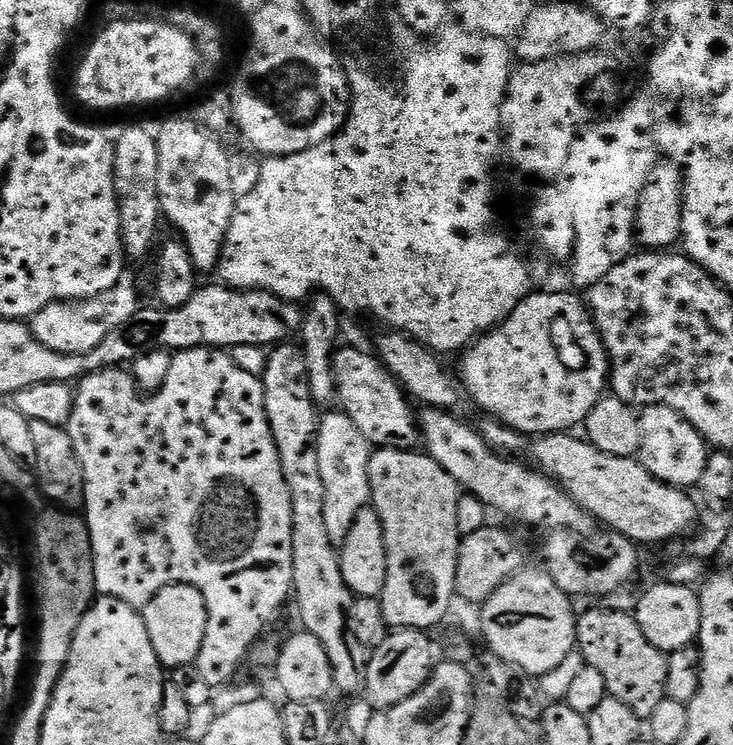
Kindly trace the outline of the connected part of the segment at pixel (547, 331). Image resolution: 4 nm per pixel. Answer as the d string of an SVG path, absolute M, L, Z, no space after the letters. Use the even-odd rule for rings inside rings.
M575 290L556 291L539 292L537 296L530 297L516 316L506 317L459 357L458 380L467 399L469 396L485 412L485 417L499 420L508 428L520 425L533 432L576 430L587 422L592 411L603 400L613 395L609 339L603 331L584 333L584 324L597 323L598 320L593 301Z

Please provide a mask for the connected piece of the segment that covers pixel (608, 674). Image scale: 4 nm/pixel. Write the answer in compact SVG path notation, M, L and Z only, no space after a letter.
M600 603L587 608L590 609L581 611L576 617L575 651L578 656L580 652L587 668L606 681L606 690L611 699L626 706L626 710L634 710L634 714L647 722L654 710L662 706L666 694L668 662L665 653L646 642L646 634L642 634L631 611L623 612L623 607Z

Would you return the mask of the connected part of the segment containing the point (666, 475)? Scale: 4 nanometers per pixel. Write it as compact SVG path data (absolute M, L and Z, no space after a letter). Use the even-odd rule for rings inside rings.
M645 404L639 409L640 442L638 445L638 463L654 482L669 490L695 489L702 478L708 448L700 435L686 418L682 418L672 408L661 404Z

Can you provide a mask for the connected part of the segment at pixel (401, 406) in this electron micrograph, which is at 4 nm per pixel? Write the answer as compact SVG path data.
M337 347L332 359L339 407L362 430L369 445L376 448L415 449L421 443L417 413L412 413L409 397L399 381L391 375L372 352L363 353Z

